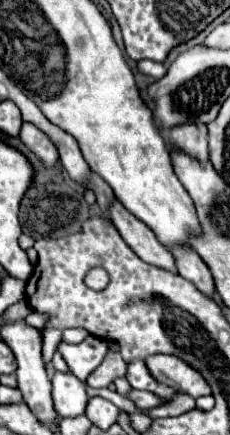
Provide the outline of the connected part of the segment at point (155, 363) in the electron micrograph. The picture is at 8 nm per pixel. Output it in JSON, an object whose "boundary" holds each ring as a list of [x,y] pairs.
{"boundary":[[[172,355],[148,357],[146,367],[158,383],[172,387],[176,393],[186,393],[194,399],[202,395],[210,395],[210,387],[204,381],[204,377],[200,377],[196,369],[192,369],[178,357],[172,357]]]}

